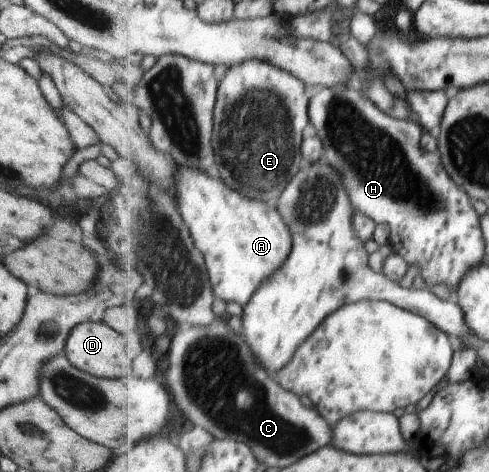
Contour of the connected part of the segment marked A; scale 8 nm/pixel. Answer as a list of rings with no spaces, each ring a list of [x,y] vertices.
[[[178,167],[179,177],[174,183],[174,195],[178,202],[178,210],[185,223],[189,226],[196,248],[204,255],[210,280],[218,299],[226,303],[237,302],[244,306],[250,301],[255,290],[270,278],[279,267],[285,265],[294,247],[294,235],[289,224],[283,219],[281,212],[265,201],[249,199],[236,189],[231,189],[221,177],[213,171],[205,171],[196,167]]]

